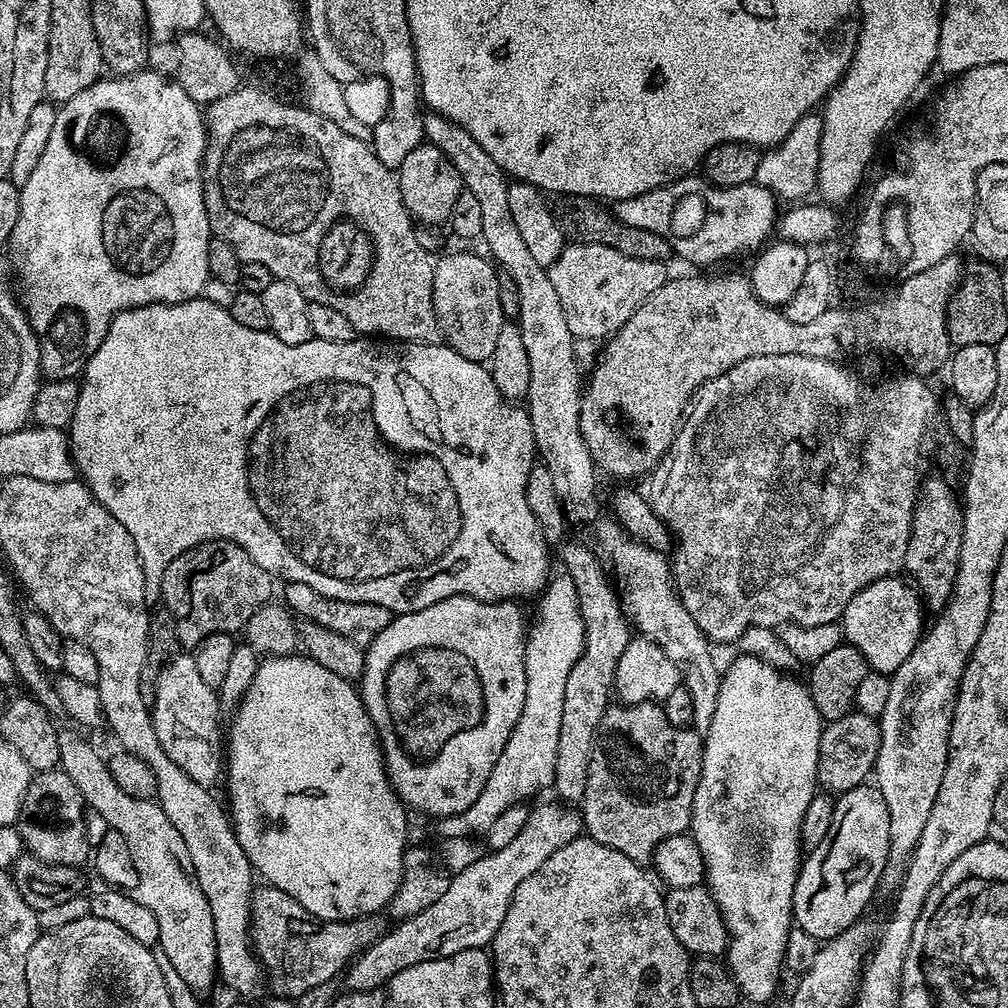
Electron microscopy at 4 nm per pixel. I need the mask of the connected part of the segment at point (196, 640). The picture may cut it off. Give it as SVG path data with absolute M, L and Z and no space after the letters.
M208 540L182 553L166 566L158 591L164 595L163 607L176 620L176 642L181 649L194 650L210 634L239 633L248 625L248 617L260 605L269 603L273 577L242 546L229 540Z

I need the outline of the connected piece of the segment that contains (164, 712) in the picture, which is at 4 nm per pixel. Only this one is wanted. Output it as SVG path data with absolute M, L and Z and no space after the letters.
M176 654L165 664L156 680L156 697L150 701L150 711L154 734L158 734L162 750L166 750L166 754L170 754L174 763L188 777L194 778L198 786L215 789L226 768L226 752L223 747L220 749L222 713L217 693L202 682L194 666L194 655Z

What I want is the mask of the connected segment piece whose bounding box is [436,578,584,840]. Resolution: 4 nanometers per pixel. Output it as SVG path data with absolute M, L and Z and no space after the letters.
M556 578L549 579L540 600L540 613L536 621L531 621L524 642L524 669L526 670L526 702L522 706L522 714L518 718L518 726L510 734L506 746L502 750L502 758L494 762L494 770L490 770L490 778L486 778L486 786L482 786L482 794L478 794L478 802L470 806L470 810L462 810L462 814L443 817L436 828L440 838L444 840L462 838L480 838L490 830L491 823L503 811L515 804L528 802L535 792L543 788L551 789L554 784L554 762L558 754L558 730L562 730L562 694L566 694L566 678L570 678L570 670L574 670L574 662L584 649L584 627L580 621L580 607L576 594L567 583L559 584Z

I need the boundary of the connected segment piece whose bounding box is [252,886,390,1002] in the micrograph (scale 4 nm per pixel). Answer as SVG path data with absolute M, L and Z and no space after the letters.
M256 886L252 890L252 947L266 973L270 992L284 1000L295 1002L302 994L318 986L332 982L336 975L343 973L348 965L375 940L388 931L390 924L383 915L366 916L358 920L320 920L310 914L290 894L271 886Z

